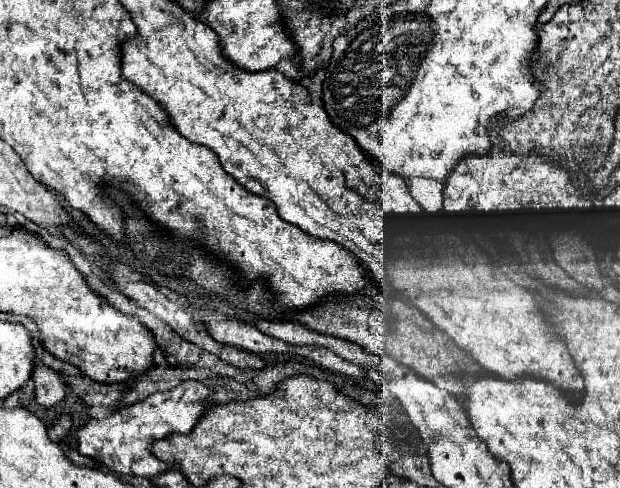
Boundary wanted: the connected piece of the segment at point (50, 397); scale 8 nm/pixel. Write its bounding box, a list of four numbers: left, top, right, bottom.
[33,366,67,406]

